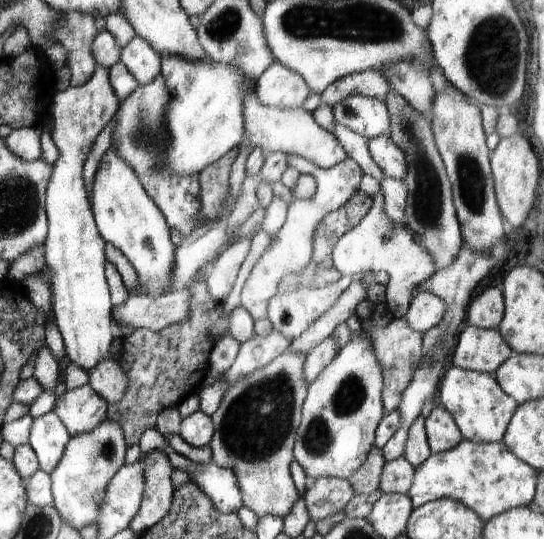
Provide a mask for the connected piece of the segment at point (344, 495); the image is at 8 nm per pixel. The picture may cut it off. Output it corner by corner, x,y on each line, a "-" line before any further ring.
339,477
317,478
304,492
303,500
310,520
319,521
345,510
355,496
348,479

